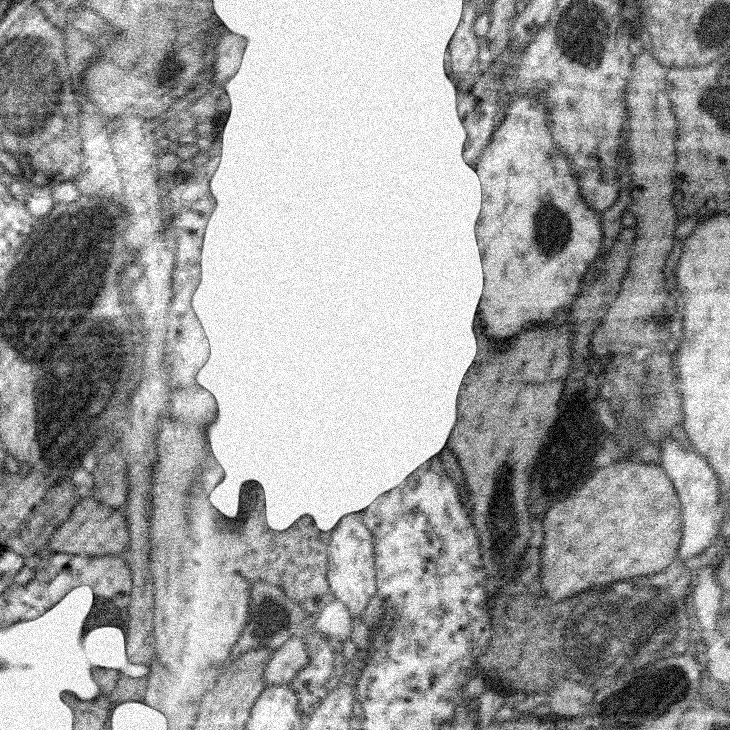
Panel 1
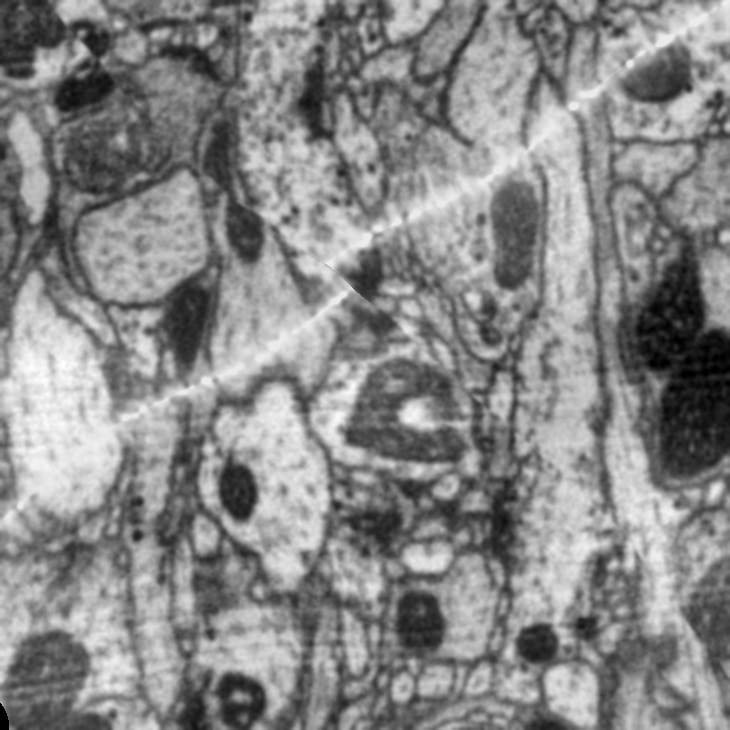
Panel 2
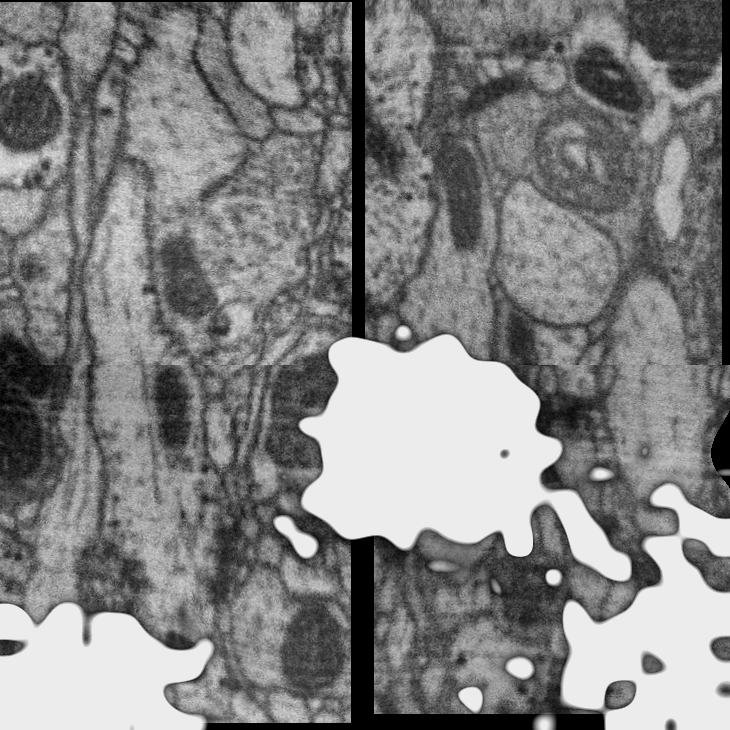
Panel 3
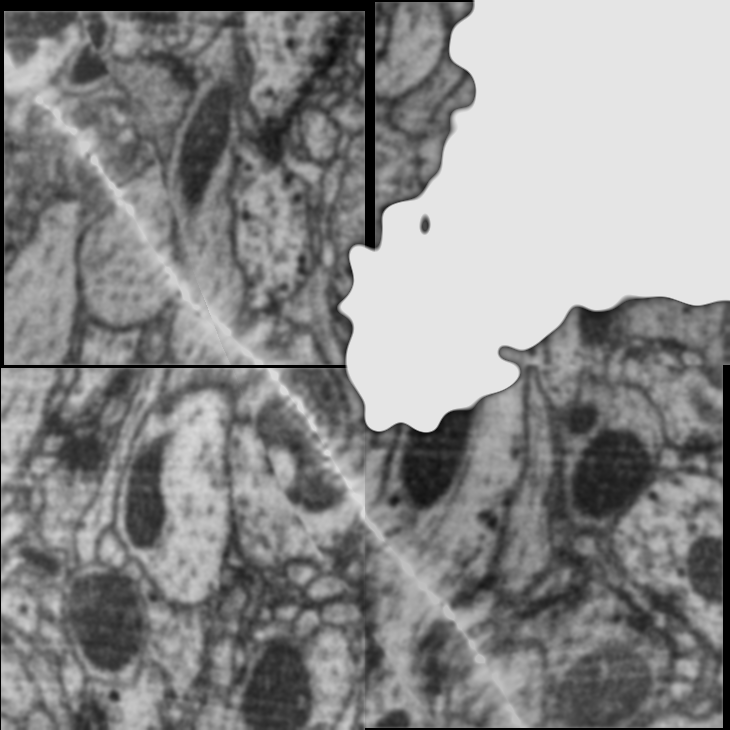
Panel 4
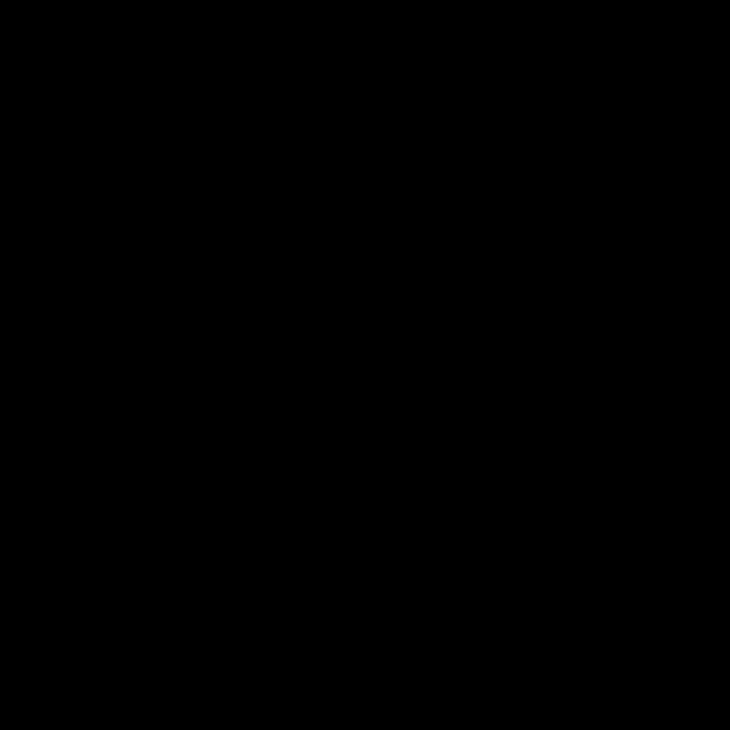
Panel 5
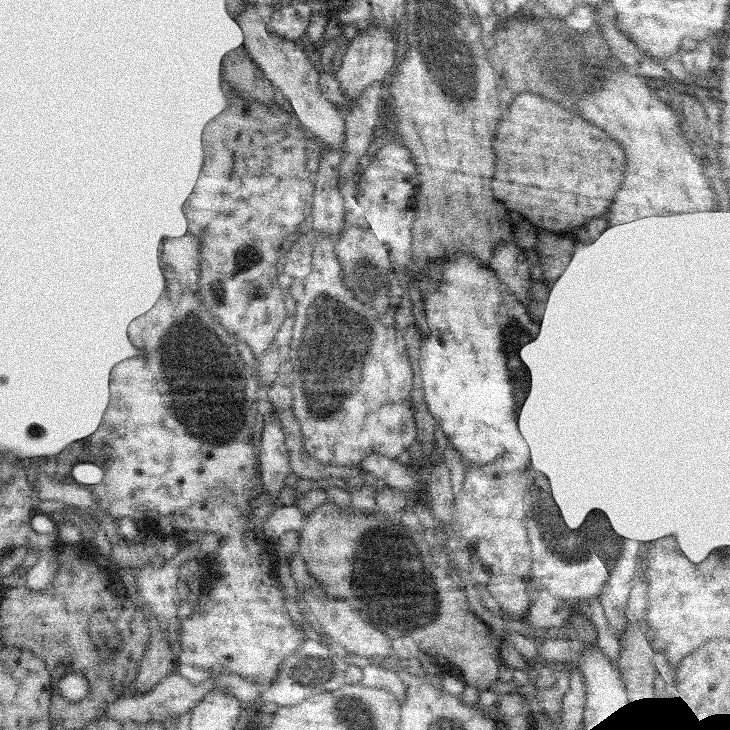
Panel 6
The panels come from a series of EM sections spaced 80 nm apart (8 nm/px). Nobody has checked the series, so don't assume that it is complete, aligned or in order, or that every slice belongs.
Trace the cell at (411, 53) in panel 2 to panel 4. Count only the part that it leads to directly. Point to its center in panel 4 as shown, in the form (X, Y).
(352, 118)

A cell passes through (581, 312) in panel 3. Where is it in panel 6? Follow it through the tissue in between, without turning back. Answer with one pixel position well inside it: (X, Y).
(557, 171)

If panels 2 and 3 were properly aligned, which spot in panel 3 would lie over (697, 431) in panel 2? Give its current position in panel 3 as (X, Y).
(14, 453)

